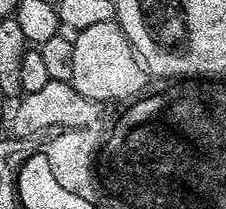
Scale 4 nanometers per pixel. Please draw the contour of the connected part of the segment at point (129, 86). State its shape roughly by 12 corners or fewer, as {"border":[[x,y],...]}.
{"border":[[118,21],[73,42],[70,82],[100,103],[127,103],[149,74]]}

